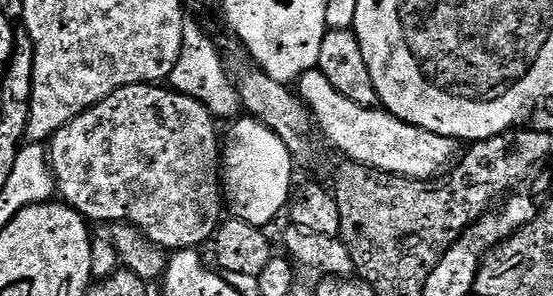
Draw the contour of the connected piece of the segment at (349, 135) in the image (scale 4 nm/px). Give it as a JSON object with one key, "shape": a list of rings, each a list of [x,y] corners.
{"shape":[[[317,68],[306,71],[298,79],[296,94],[301,99],[302,105],[312,115],[317,129],[318,126],[322,129],[323,136],[343,154],[341,156],[343,159],[382,171],[385,174],[430,180],[438,174],[437,170],[450,157],[451,159],[455,157],[455,139],[416,128],[381,108],[357,106],[344,95],[336,93],[332,84],[324,80],[324,76]]]}

